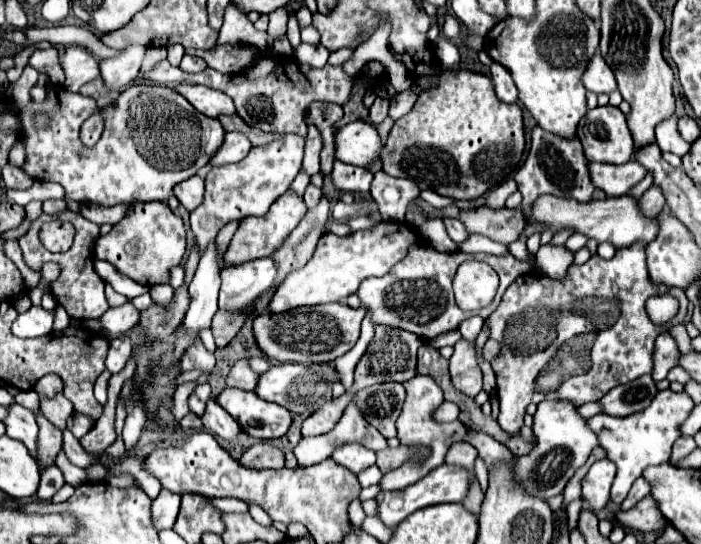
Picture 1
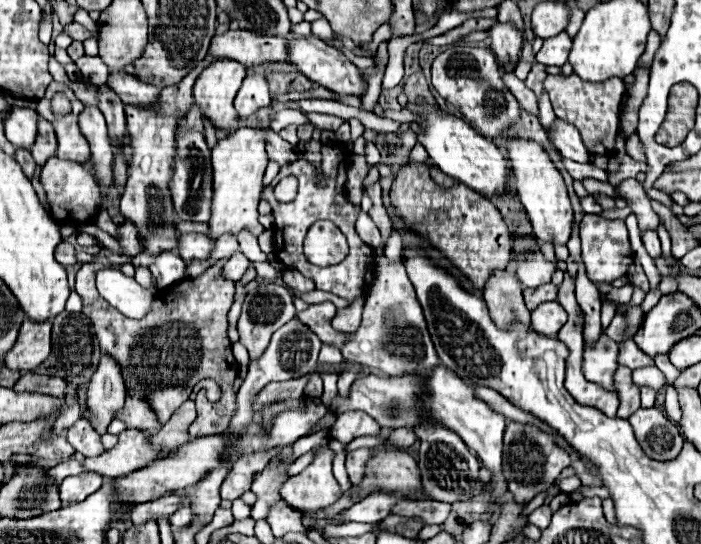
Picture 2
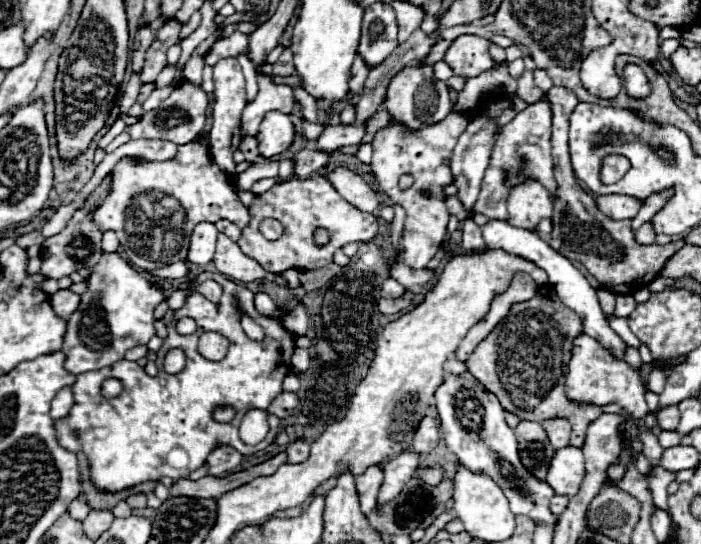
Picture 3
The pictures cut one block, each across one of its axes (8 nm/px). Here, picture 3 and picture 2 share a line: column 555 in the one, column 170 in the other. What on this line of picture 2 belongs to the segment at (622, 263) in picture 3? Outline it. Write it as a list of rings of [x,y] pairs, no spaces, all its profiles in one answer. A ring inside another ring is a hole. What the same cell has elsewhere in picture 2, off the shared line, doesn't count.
[[[206,56],[188,76],[184,76],[178,84],[168,86],[162,90],[160,104],[154,106],[152,110],[136,110],[132,106],[126,108],[126,122],[128,122],[128,132],[130,132],[130,152],[132,152],[132,162],[128,166],[128,182],[126,182],[126,192],[122,194],[120,200],[120,212],[124,220],[132,220],[138,226],[138,232],[146,244],[148,254],[158,254],[160,250],[174,250],[178,246],[176,242],[176,216],[172,208],[172,198],[168,190],[168,182],[172,176],[172,158],[174,158],[174,130],[180,124],[182,116],[186,114],[184,110],[190,110],[190,104],[194,102],[193,85],[200,72],[216,62],[220,58],[216,56]]]

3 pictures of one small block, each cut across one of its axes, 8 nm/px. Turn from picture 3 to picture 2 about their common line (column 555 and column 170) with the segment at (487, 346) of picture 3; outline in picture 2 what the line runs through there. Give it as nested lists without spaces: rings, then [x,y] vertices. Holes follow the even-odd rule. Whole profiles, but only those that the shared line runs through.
[[[102,248],[94,262],[84,264],[76,274],[76,292],[84,300],[84,314],[90,318],[96,328],[100,348],[106,356],[114,358],[122,370],[126,392],[144,394],[150,408],[154,410],[158,422],[168,422],[176,408],[190,400],[192,386],[204,378],[212,378],[222,388],[222,400],[218,406],[218,434],[228,426],[230,414],[236,408],[234,380],[238,376],[238,362],[232,356],[232,342],[228,340],[228,310],[234,302],[234,284],[220,278],[220,270],[226,262],[220,260],[216,266],[208,268],[198,278],[182,280],[174,294],[158,292],[152,310],[140,320],[128,318],[112,308],[100,294],[94,284],[96,270],[114,268],[129,263],[126,255],[117,254]],[[220,412],[224,418],[220,418]],[[222,420],[222,422],[220,422]]]

